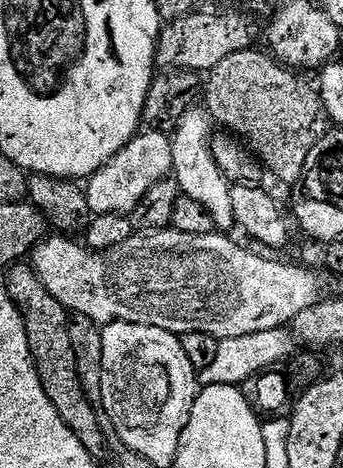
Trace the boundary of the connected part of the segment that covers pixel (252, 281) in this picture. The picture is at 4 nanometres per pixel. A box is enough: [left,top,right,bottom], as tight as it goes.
[32,229,324,339]

